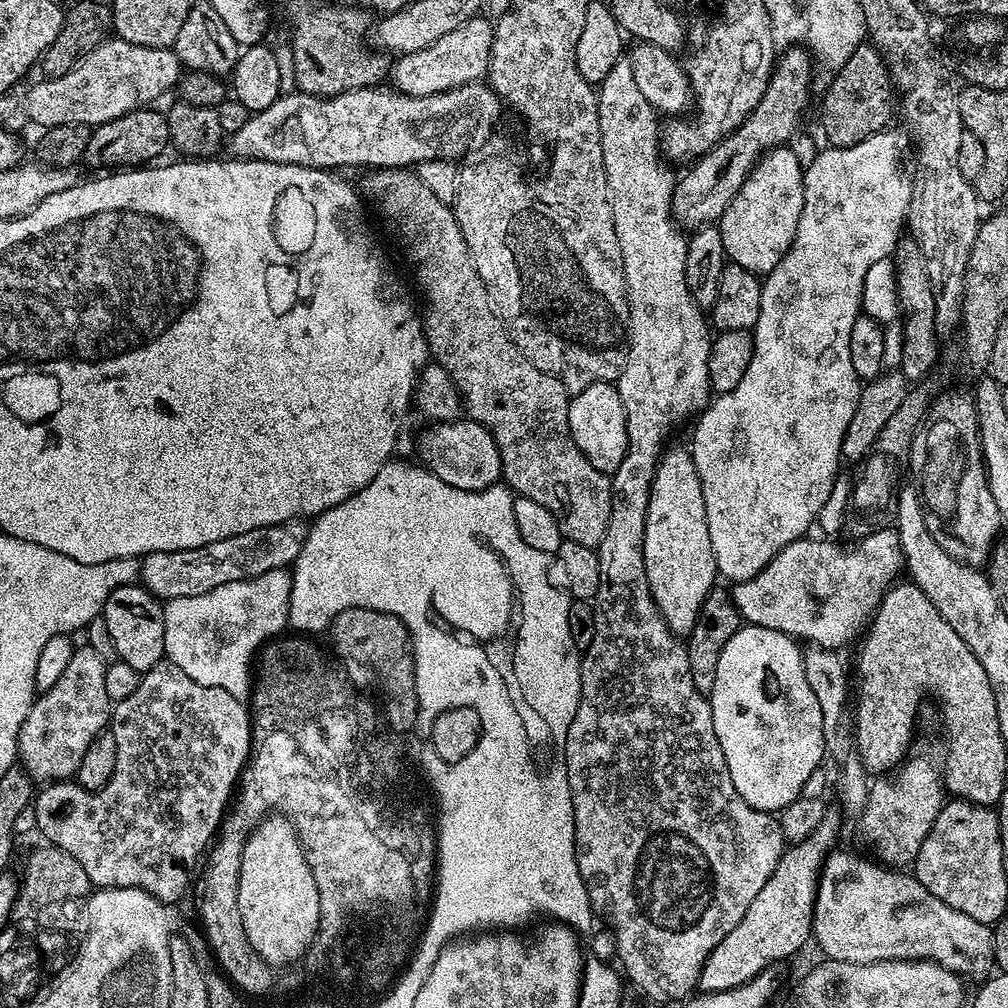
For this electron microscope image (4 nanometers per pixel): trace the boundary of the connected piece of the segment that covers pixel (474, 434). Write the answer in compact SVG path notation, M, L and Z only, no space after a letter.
M461 418L446 423L436 422L428 427L432 428L419 433L418 456L423 467L442 478L442 482L467 492L481 492L501 479L502 458L498 454L498 446L492 432L477 420Z

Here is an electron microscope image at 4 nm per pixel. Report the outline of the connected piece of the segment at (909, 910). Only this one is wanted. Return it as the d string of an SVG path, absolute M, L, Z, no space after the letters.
M833 850L824 861L812 911L811 935L827 959L855 964L873 964L883 960L932 960L938 966L958 973L961 978L984 978L993 971L994 942L989 925L974 922L974 918L946 906L942 898L934 898L926 886L917 882L915 875L902 876L896 870L882 866L875 868L870 861L852 852L840 851Z

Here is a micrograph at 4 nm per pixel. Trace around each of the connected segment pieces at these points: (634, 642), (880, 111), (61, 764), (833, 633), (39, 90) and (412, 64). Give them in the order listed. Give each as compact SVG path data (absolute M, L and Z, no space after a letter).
M620 59L618 63L614 66L614 70L610 70L610 74L606 74L606 78L600 81L598 85L598 95L596 97L598 102L598 126L600 127L600 141L602 142L602 162L604 163L604 169L606 170L606 182L608 183L608 189L610 190L610 206L614 210L614 230L618 234L618 250L622 250L622 266L624 267L624 285L628 291L628 357L624 363L624 369L622 374L615 380L616 389L618 394L622 398L622 406L626 410L626 438L628 439L628 453L626 458L622 458L622 466L618 466L616 472L611 473L612 478L612 517L610 518L610 526L606 526L606 534L602 538L598 549L598 555L600 557L600 585L596 591L594 597L594 607L592 613L594 614L594 638L590 642L590 646L586 649L583 649L582 659L580 661L580 673L582 674L582 694L580 695L580 701L578 702L578 710L574 714L574 722L570 722L570 730L566 734L566 770L568 771L568 781L570 782L570 794L572 795L572 805L574 806L574 830L576 831L576 857L578 858L578 872L582 874L582 882L586 882L586 890L588 891L588 897L592 903L593 913L599 914L600 912L604 915L604 920L610 926L610 931L612 936L616 940L616 956L618 961L620 960L619 967L622 969L623 975L628 976L649 996L652 1000L676 1000L681 999L680 996L680 960L696 960L695 962L703 962L708 955L714 950L714 946L718 946L718 942L722 942L722 938L726 938L726 934L730 934L730 930L734 930L734 926L738 926L738 922L742 922L742 914L746 914L746 910L750 910L750 902L754 902L754 898L758 895L758 890L762 890L762 886L766 886L766 882L770 878L770 874L774 874L774 866L778 866L778 862L782 858L786 847L786 841L783 836L783 830L780 828L779 819L771 812L763 812L758 810L754 806L750 806L742 798L742 794L738 794L738 790L734 790L734 782L730 778L730 770L726 766L726 754L722 754L722 746L718 746L718 734L714 734L714 718L712 717L712 705L710 703L709 697L703 696L698 690L698 686L694 686L694 678L690 678L690 658L688 657L688 649L686 647L685 641L681 637L676 636L668 627L666 622L662 618L662 614L658 610L658 606L654 602L654 598L650 594L650 582L646 578L646 566L644 565L644 531L646 530L646 510L648 509L648 503L650 502L650 486L652 485L652 479L654 478L654 470L656 469L656 463L660 461L660 456L664 453L666 445L669 443L668 435L672 432L672 427L679 422L683 416L692 416L695 417L697 413L701 410L708 407L710 403L710 397L713 395L712 387L710 386L710 366L708 365L708 359L710 358L710 350L712 349L712 341L714 339L713 333L708 333L708 328L710 329L709 321L706 319L705 313L704 316L702 313L701 305L696 303L696 299L690 294L690 290L686 286L686 254L688 253L688 241L686 239L685 233L681 231L678 227L675 220L672 218L672 191L676 186L676 181L678 179L677 173L672 173L673 165L669 163L662 151L662 124L661 121L656 121L658 118L658 112L652 107L650 102L642 96L640 90L638 90L638 85L634 82L634 70L631 69L629 61L627 59Z
M865 42L846 58L843 66L834 73L824 92L824 105L820 108L820 124L824 127L824 136L829 145L834 148L845 148L846 146L858 146L866 138L885 131L892 120L892 115L898 112L898 92L894 87L892 73L889 72L887 64L879 50L871 43Z
M77 647L58 682L33 699L16 747L19 763L33 781L71 781L82 766L82 754L86 754L90 742L109 727L114 701L106 694L107 669L106 661L98 658L92 648Z
M892 526L877 528L870 535L859 537L857 544L835 544L832 538L808 539L790 542L790 546L781 550L754 578L739 581L731 589L732 601L744 624L785 632L797 641L809 640L807 643L817 648L840 650L856 631L859 633L865 627L866 618L876 611L884 593L897 583L899 576L896 575L905 571L904 551Z
M106 38L93 52L87 52L80 62L61 76L40 78L26 96L26 111L29 121L41 124L47 130L54 126L67 124L86 124L95 126L122 118L122 114L135 112L136 109L155 105L159 96L175 89L182 79L182 65L172 48L147 48L137 44L128 44L119 38Z
M481 14L458 26L458 30L442 34L442 38L426 46L426 50L412 52L409 56L400 56L397 64L395 61L390 68L391 87L397 92L405 92L408 96L429 96L445 92L447 88L457 88L479 81L488 70L493 33L493 21Z

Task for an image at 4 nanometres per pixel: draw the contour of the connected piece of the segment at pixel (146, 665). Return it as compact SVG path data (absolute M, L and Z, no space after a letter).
M139 583L115 588L106 598L102 613L110 638L114 638L114 650L126 666L134 666L142 674L149 672L165 659L164 654L164 609L161 601Z

